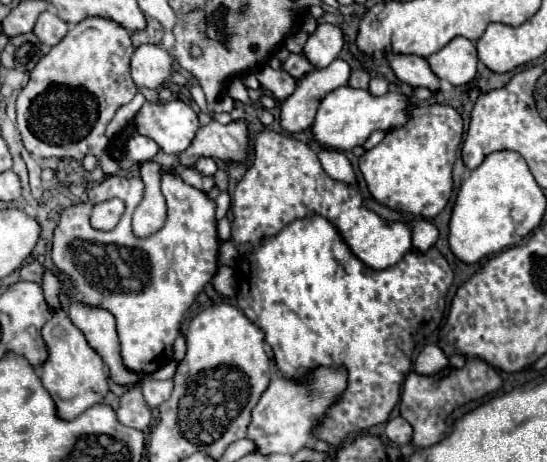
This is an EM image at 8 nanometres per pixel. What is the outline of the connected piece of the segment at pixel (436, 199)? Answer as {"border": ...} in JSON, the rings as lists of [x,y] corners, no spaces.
{"border":[[[451,106],[407,108],[409,120],[403,128],[393,128],[385,138],[359,158],[359,170],[371,196],[405,214],[435,218],[451,198],[451,170],[463,134],[463,120]]]}

